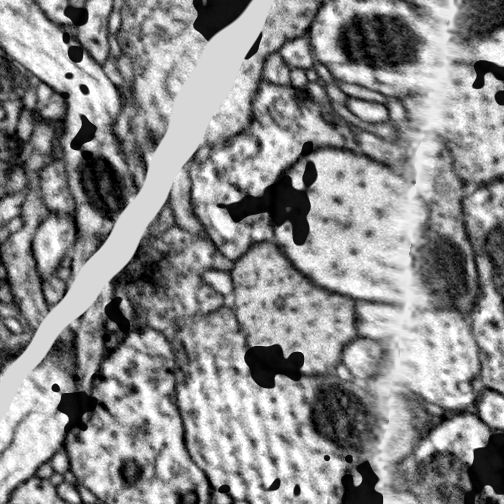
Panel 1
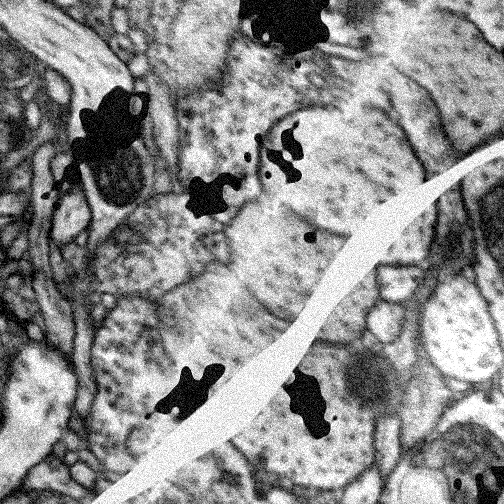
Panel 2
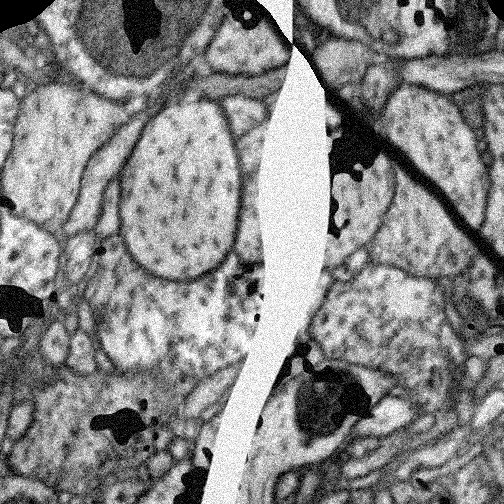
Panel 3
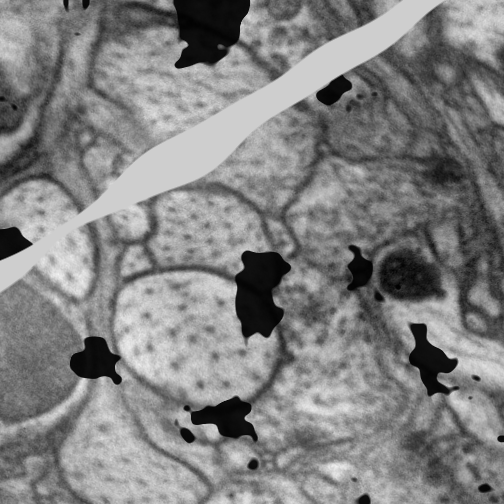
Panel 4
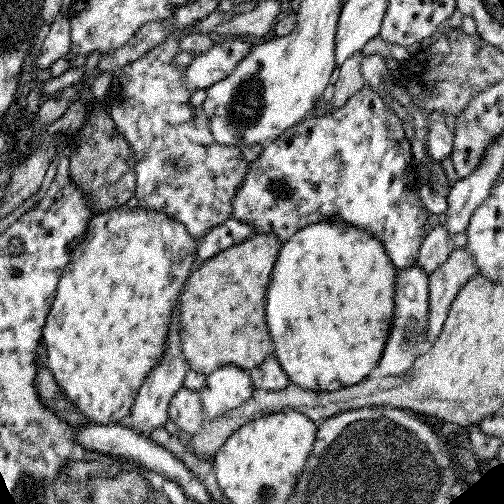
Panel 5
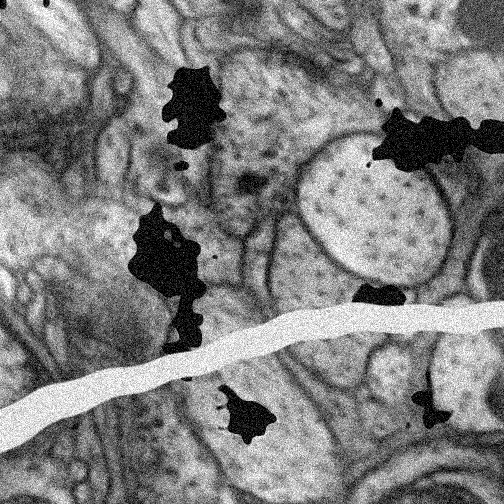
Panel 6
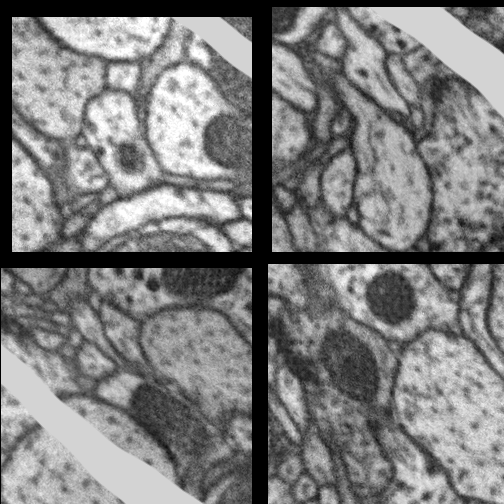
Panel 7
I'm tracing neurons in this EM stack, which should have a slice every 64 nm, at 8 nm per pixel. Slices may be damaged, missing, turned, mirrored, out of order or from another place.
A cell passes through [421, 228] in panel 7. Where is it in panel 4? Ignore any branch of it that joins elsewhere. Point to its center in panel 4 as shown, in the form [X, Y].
[417, 299]

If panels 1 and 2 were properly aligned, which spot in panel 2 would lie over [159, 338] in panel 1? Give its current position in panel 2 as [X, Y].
[145, 296]

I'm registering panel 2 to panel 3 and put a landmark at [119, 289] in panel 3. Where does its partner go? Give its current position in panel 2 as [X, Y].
[292, 83]

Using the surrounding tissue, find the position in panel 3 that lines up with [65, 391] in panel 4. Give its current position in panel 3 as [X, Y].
[114, 71]

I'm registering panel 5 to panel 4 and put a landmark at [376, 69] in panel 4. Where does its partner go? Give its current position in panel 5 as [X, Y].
[41, 169]

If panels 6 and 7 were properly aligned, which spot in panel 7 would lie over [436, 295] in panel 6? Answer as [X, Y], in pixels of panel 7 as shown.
[158, 66]

